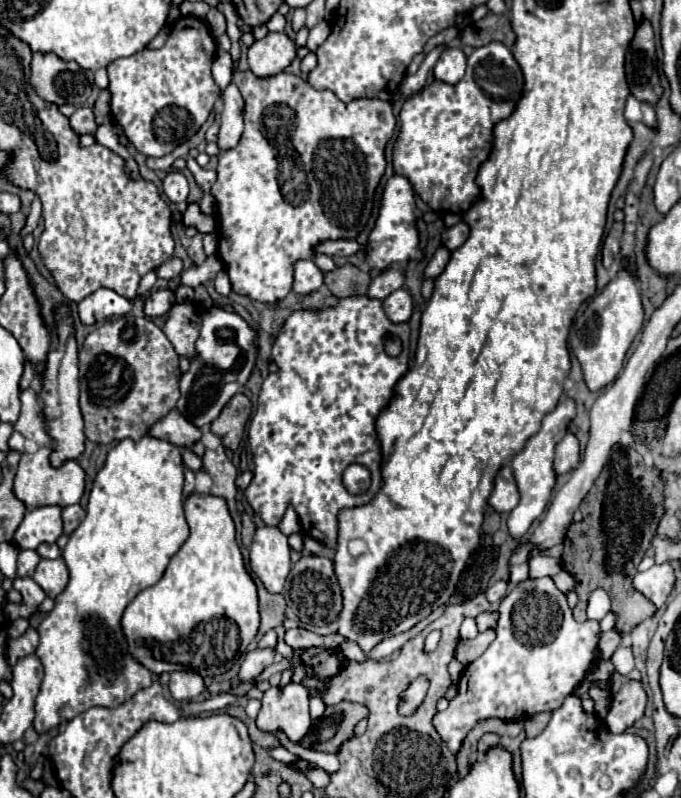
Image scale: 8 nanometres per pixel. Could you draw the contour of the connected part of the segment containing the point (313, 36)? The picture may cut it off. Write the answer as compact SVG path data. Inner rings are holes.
M323 20L323 22L319 22L311 32L309 32L309 40L307 40L307 48L311 50L311 52L315 52L325 40L327 40L327 36L329 36L329 32L331 32L331 26L329 26L329 22L327 20Z

